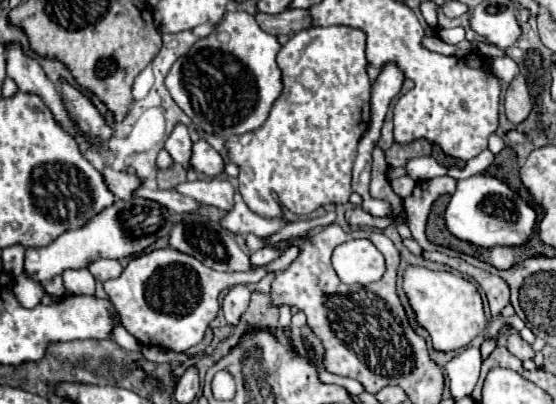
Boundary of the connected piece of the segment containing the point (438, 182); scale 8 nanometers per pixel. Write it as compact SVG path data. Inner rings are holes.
M439 176L439 178L431 178L431 180L423 180L415 184L415 190L411 192L411 196L405 198L405 210L407 210L407 226L413 234L413 238L423 246L423 250L443 250L445 254L453 254L455 250L445 248L445 246L437 246L431 244L425 238L425 218L431 210L431 202L439 196L439 194L453 194L457 188L457 180L451 176Z

